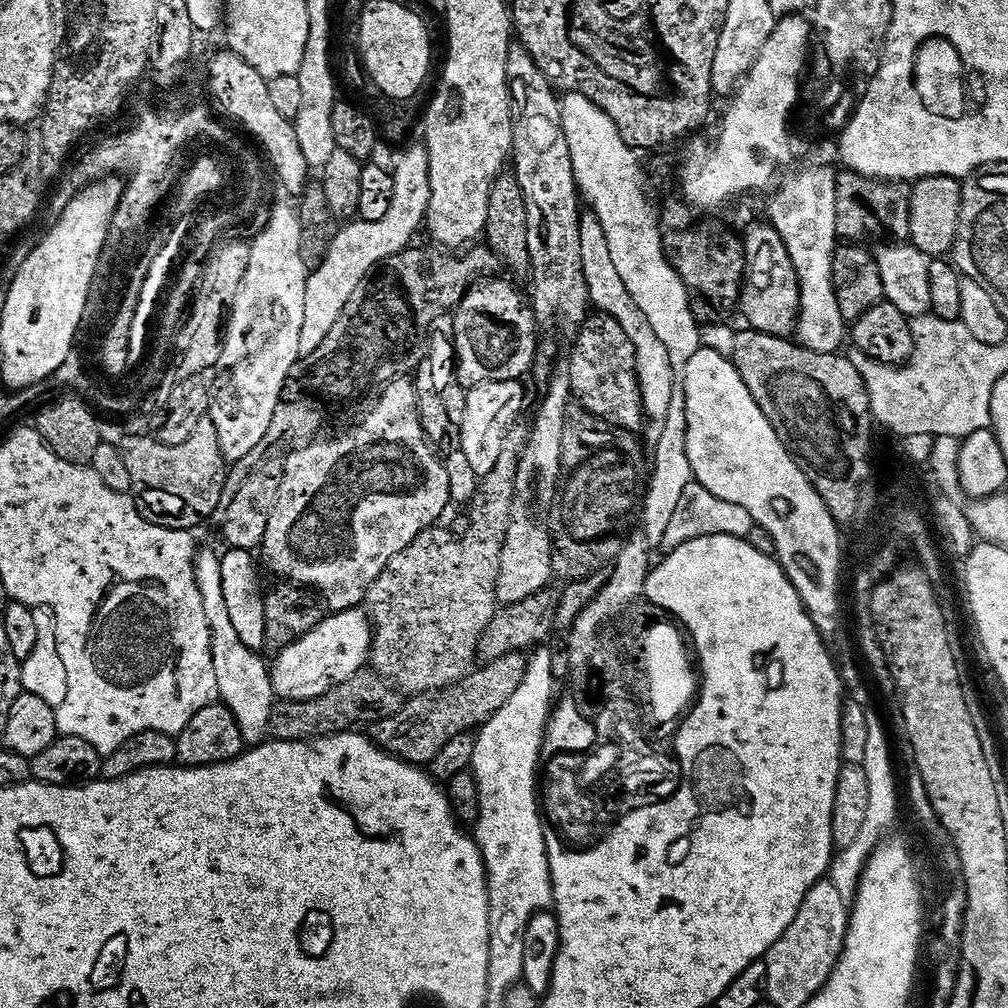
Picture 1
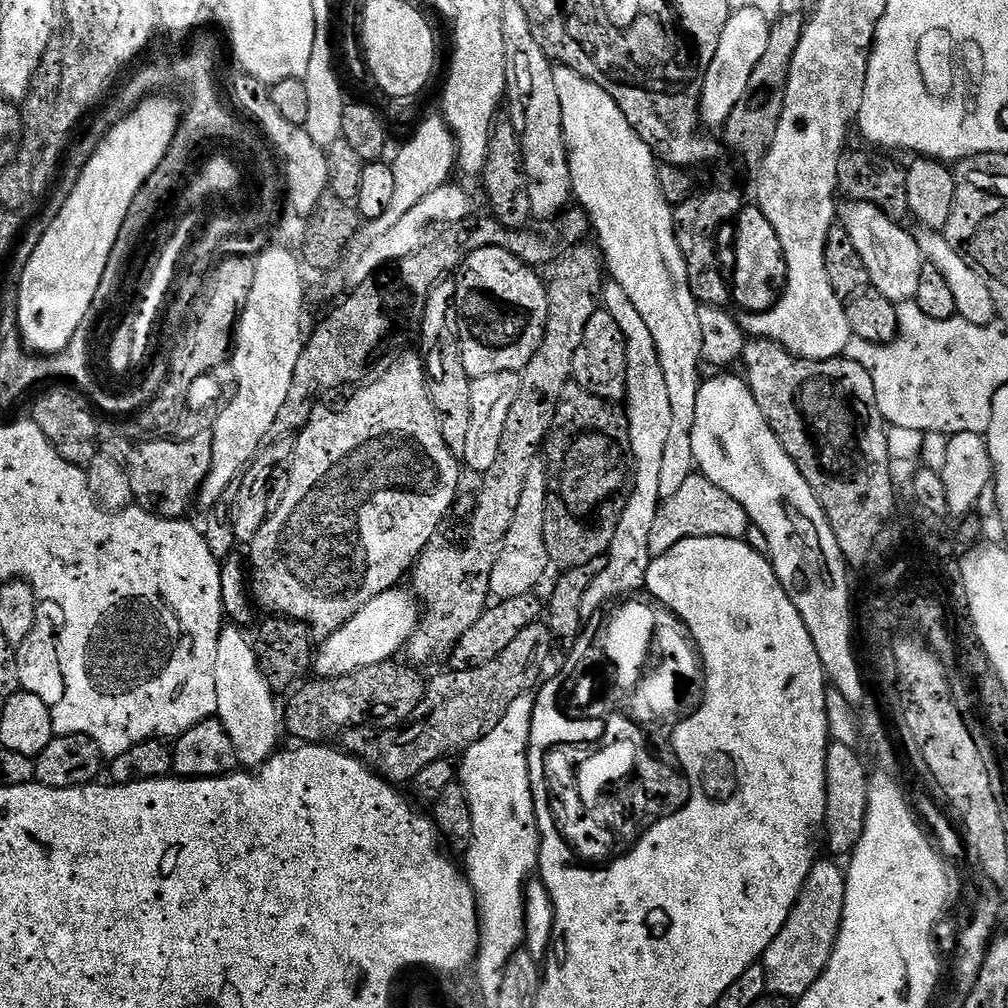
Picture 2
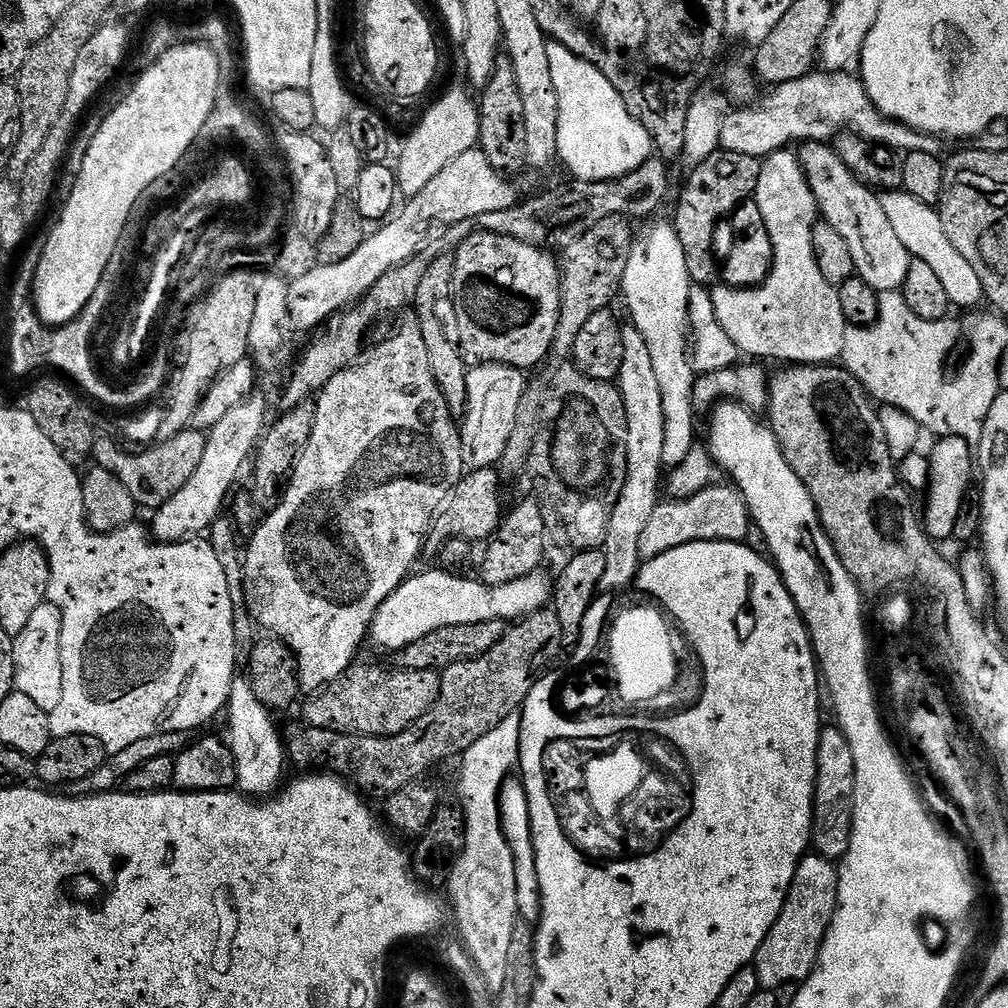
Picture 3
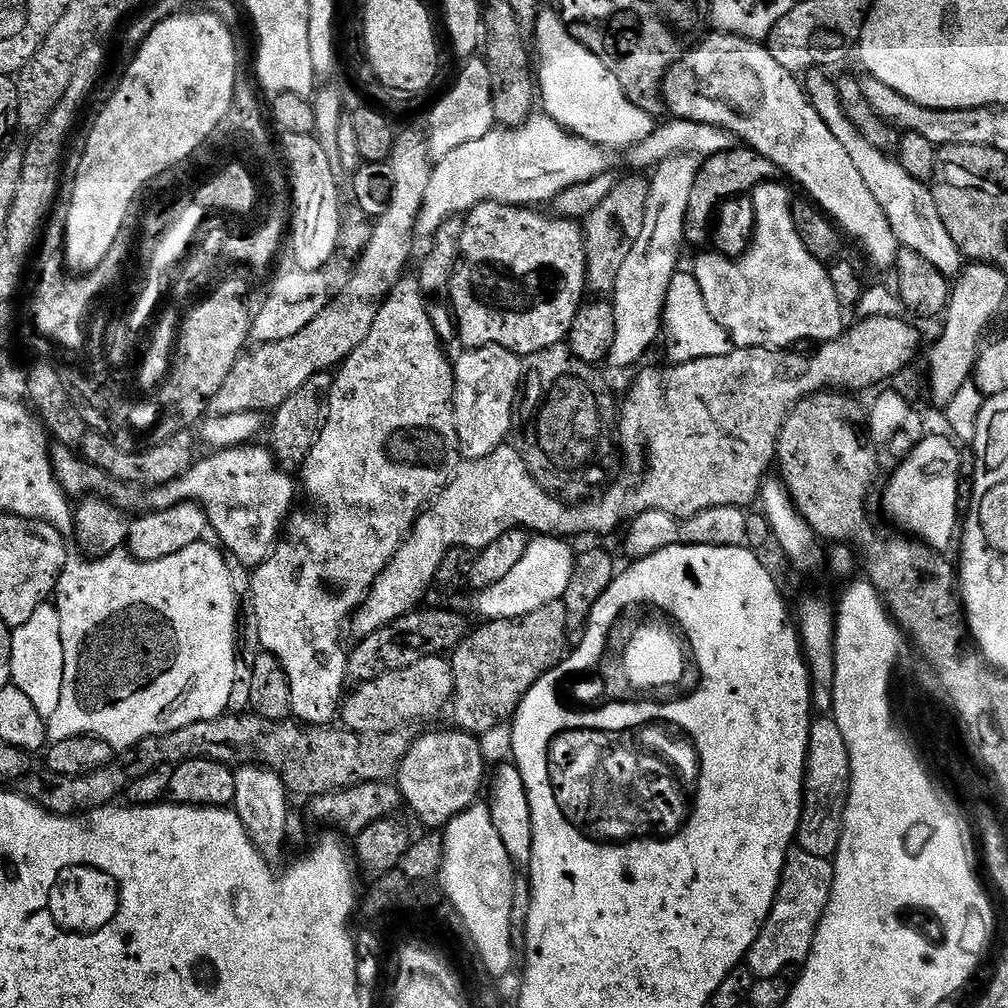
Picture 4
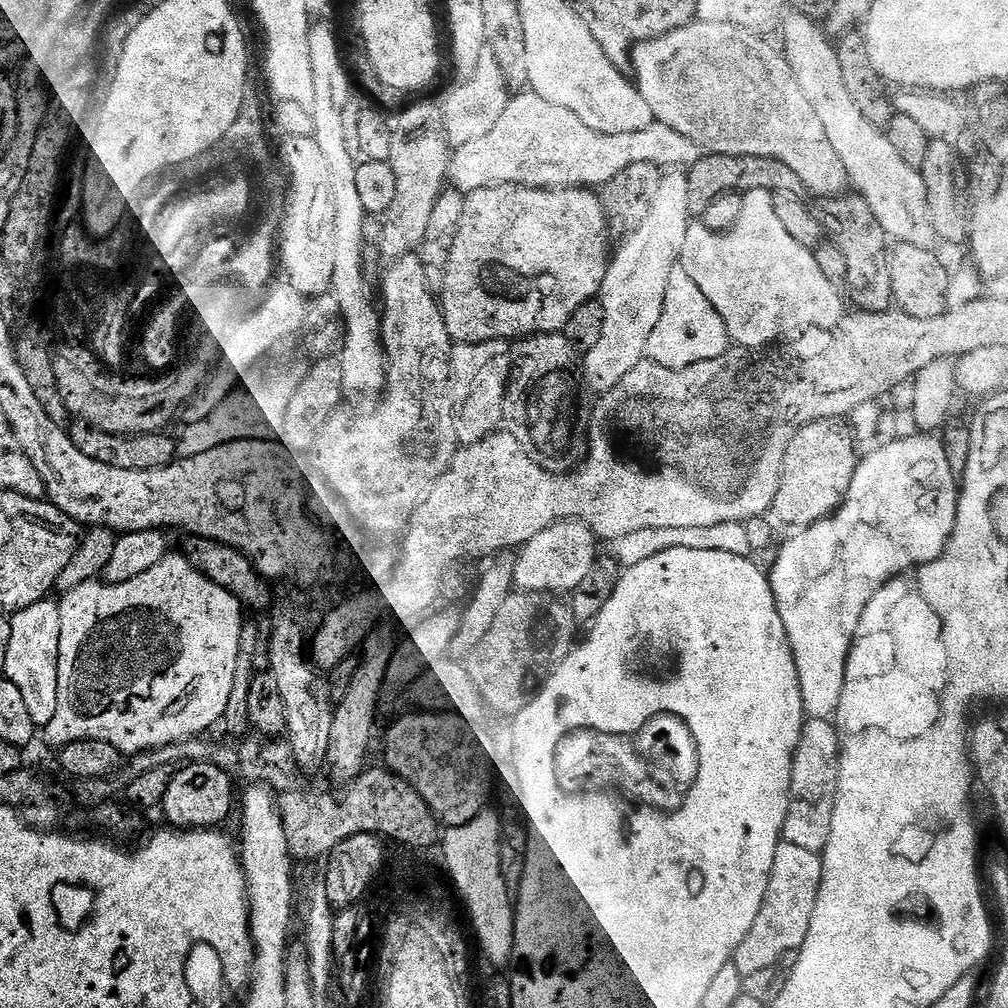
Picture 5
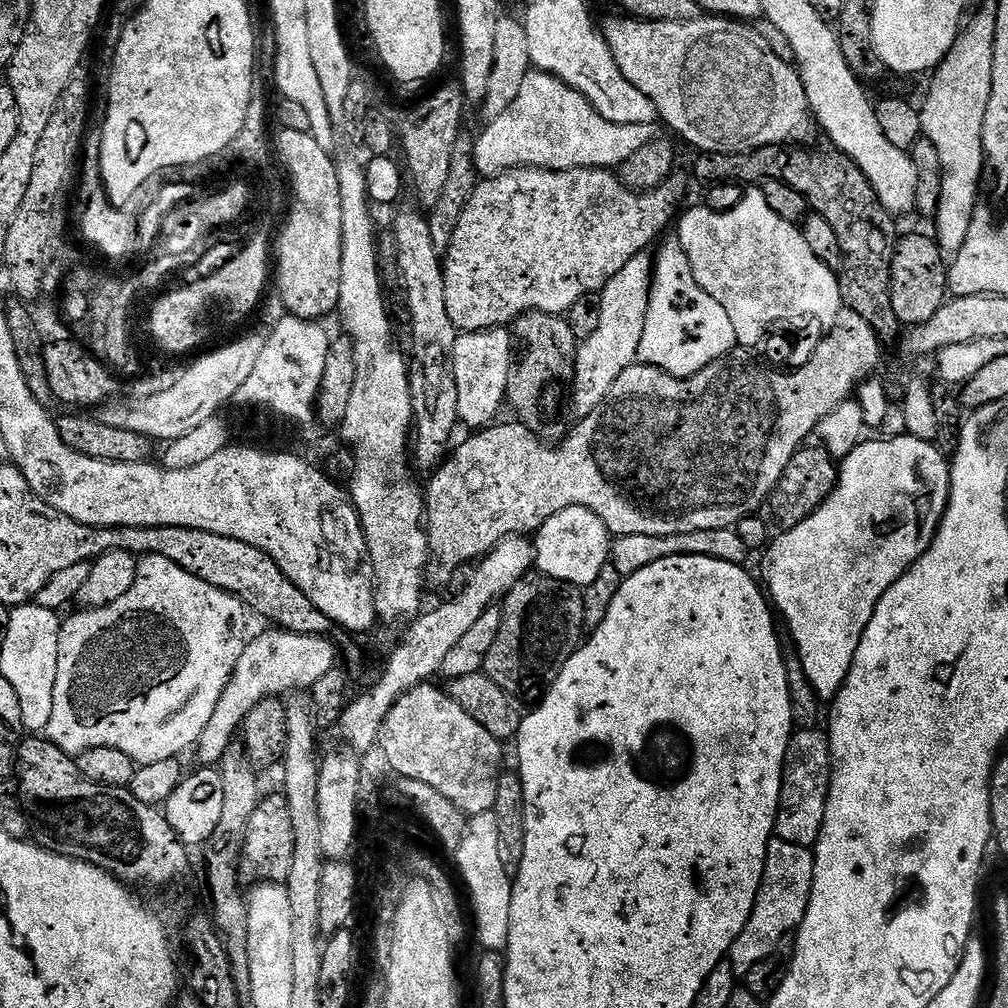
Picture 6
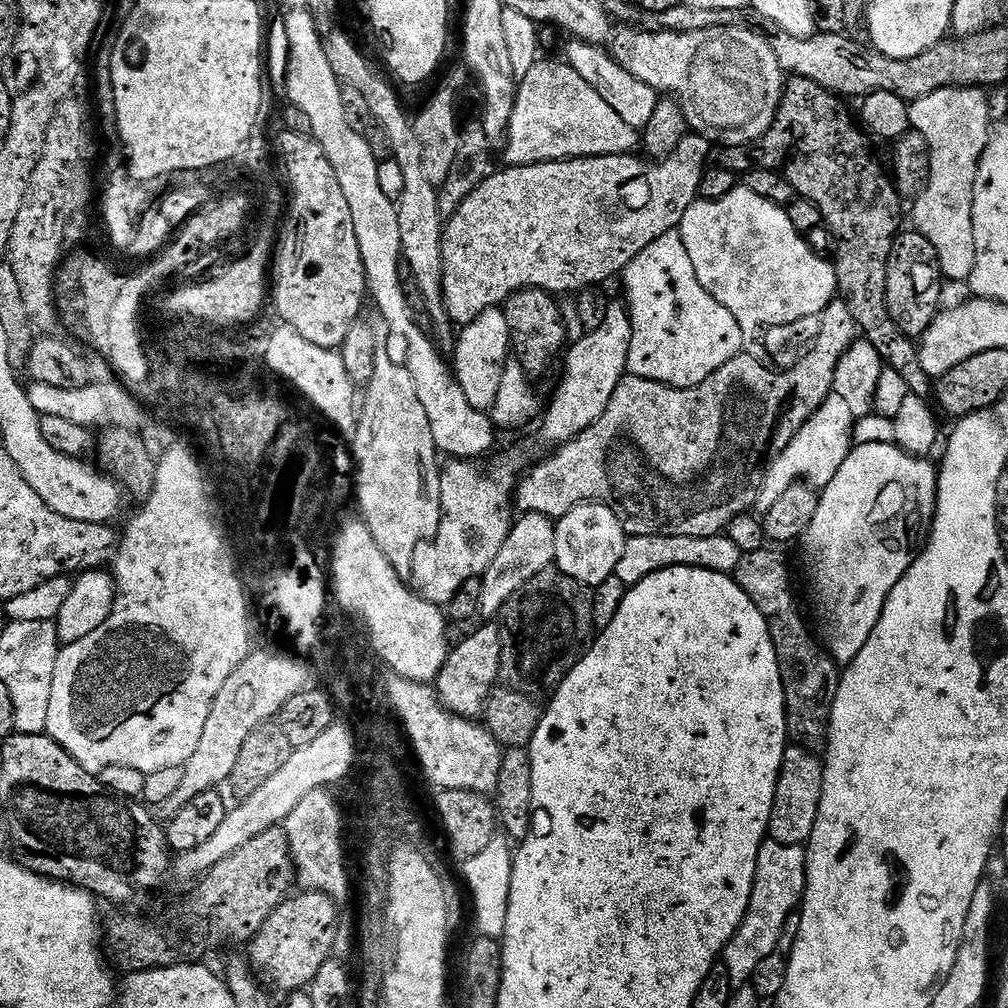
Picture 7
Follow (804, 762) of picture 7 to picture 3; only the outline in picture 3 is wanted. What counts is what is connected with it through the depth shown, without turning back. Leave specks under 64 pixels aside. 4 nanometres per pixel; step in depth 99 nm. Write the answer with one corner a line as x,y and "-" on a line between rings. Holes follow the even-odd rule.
838,726
821,727
818,738
818,762
816,763
816,793
812,807
812,842
815,855
825,856
833,862
843,860
850,850
852,837
852,803
856,793
854,754
850,754
850,742

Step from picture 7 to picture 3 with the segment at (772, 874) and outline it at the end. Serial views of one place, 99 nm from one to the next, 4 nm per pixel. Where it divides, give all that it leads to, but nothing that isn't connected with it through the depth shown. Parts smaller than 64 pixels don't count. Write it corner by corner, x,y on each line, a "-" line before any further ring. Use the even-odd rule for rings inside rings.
809,854
800,859
782,914
778,914
778,922
774,922
770,934
766,934
754,961
761,988
777,988
783,984
799,986
812,973
836,913
839,881
837,865
825,856

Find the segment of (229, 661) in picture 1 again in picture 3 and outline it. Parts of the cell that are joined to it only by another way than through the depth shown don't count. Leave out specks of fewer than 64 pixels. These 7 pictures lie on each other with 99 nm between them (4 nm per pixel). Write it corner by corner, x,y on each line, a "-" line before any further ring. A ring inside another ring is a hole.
236,678
233,680
226,705
227,716
226,743
228,749
234,754
236,788
249,798
271,797
285,779
284,743
278,728
276,732
276,724
272,721
273,713
266,706
262,706
262,702
258,702
252,685
247,679

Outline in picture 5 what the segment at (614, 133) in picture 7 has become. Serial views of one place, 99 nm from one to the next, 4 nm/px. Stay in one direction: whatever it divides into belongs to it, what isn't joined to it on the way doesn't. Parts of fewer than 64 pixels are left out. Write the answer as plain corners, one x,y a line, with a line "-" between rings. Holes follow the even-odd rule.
520,90
511,97
506,111
498,118
494,130
475,142
466,142
466,146
455,149
448,167
448,184
465,194
474,190
482,190
486,186
499,184
522,184
531,188
591,188
603,186
615,178
621,170
635,166
637,162
654,162
661,170
687,170
693,164
700,163
705,151
700,148
694,138
686,138
686,134
678,134
670,126
653,122
646,130
634,130
634,134
602,134
598,130
590,130
574,110
566,110
566,106
558,106
558,102
550,102
542,98
542,94
531,90

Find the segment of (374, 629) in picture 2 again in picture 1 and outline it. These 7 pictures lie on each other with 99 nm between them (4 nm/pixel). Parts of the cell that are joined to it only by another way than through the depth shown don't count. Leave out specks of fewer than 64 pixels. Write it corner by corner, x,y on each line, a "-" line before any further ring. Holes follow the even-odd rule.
360,610
338,612
325,615
324,621
310,634
295,640
277,653
277,660
271,665
271,684
273,693
287,703
308,701
329,692
334,686
354,678
369,663
374,629
365,613

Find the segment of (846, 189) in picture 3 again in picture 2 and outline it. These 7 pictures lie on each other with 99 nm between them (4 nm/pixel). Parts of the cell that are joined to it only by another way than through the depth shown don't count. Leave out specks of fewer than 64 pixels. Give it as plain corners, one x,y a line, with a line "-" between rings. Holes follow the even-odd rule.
845,199
839,205
838,224
850,234
858,255
866,265
868,282
874,291
890,298
890,302
895,304
916,299
926,261
911,231
908,233
904,226
892,220
878,206
861,200

